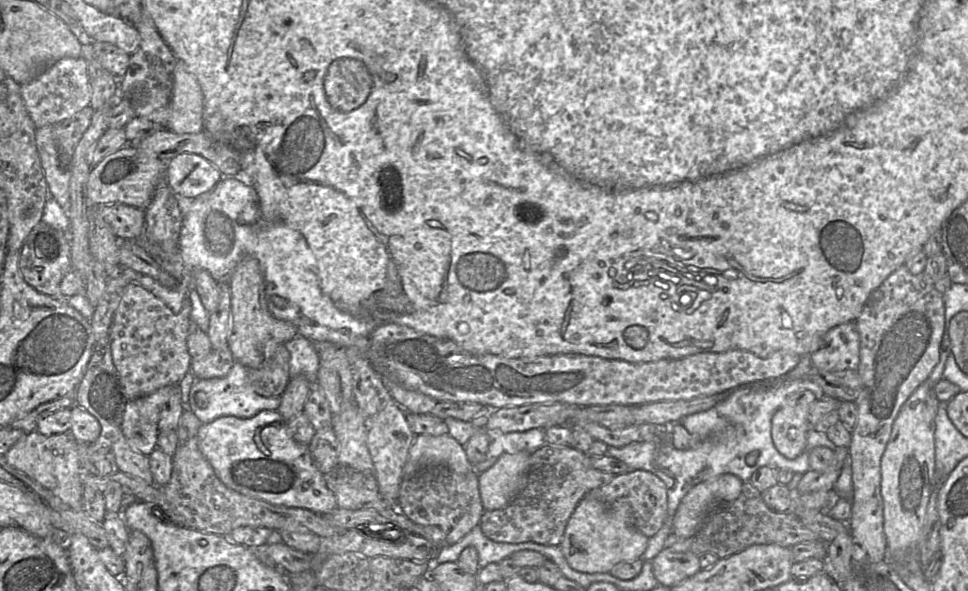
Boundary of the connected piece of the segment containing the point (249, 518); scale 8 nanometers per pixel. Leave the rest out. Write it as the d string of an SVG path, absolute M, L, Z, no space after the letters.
M188 407L183 408L176 430L178 444L173 456L172 474L169 482L161 487L180 525L222 536L228 536L231 531L242 526L259 526L276 531L309 530L320 538L348 530L332 525L324 516L310 510L270 504L227 487L199 449L198 432L201 425L202 422Z

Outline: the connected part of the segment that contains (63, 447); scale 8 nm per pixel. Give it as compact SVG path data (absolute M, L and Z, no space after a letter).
M36 430L28 432L7 451L5 457L11 466L50 490L70 508L83 511L80 458L77 441L70 433L44 435Z

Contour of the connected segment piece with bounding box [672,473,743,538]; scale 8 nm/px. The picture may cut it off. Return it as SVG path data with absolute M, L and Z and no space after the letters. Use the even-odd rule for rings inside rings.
M726 473L693 486L681 499L672 519L672 532L682 538L693 536L709 511L717 504L735 500L743 481Z

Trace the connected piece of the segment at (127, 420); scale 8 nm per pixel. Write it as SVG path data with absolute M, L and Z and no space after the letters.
M174 385L134 400L129 400L123 414L123 435L138 452L149 456L157 448L160 411L173 392Z

